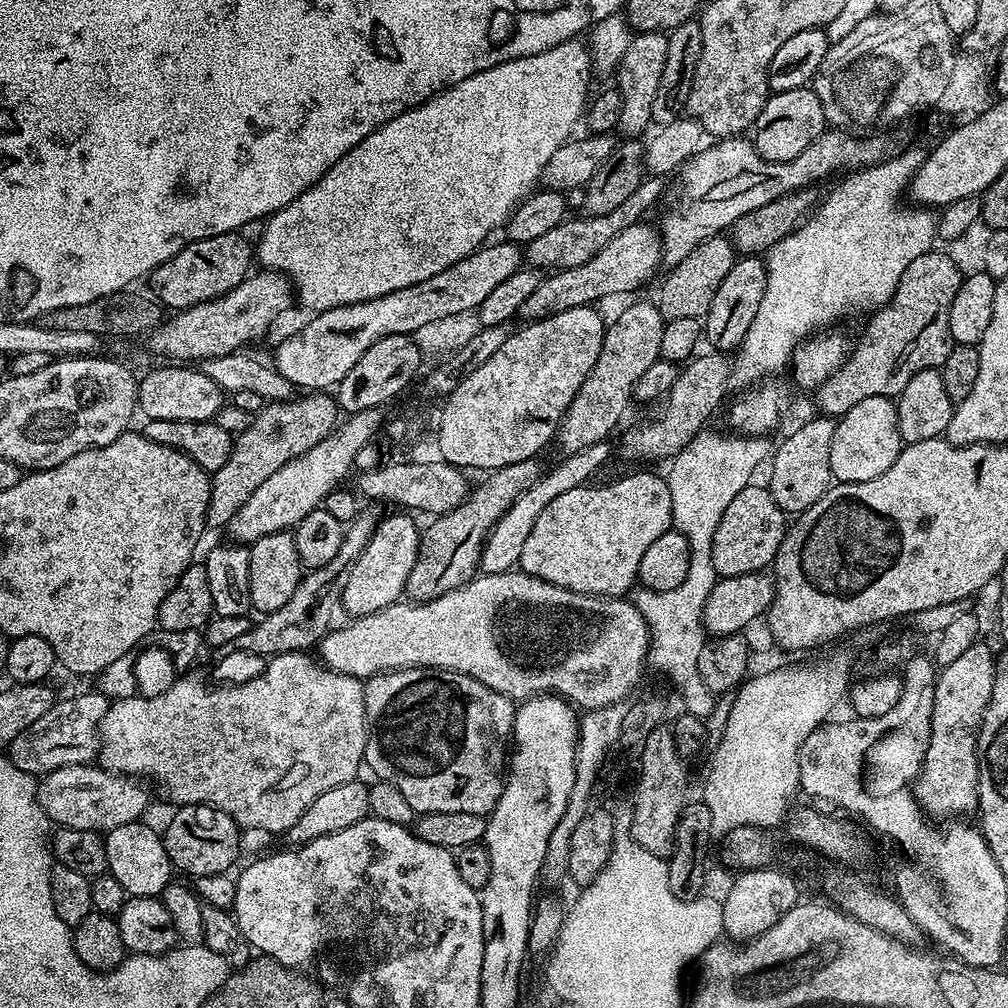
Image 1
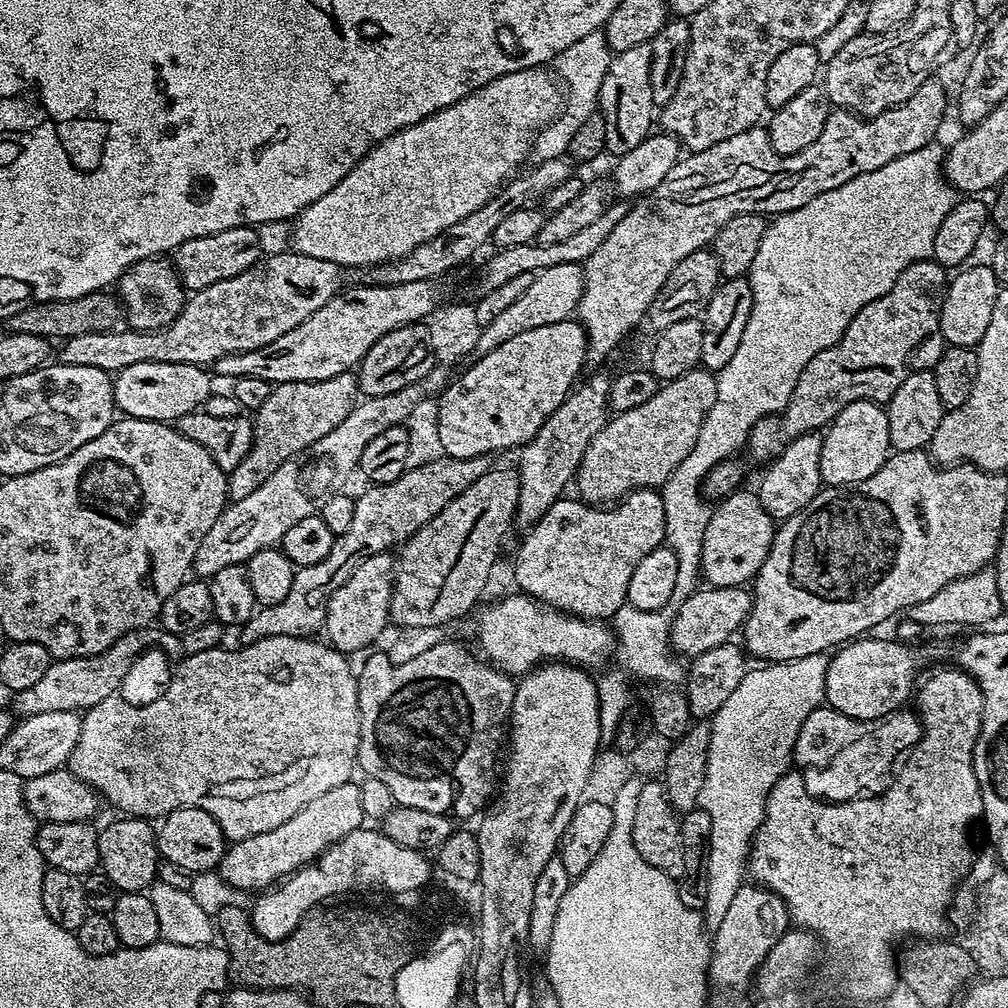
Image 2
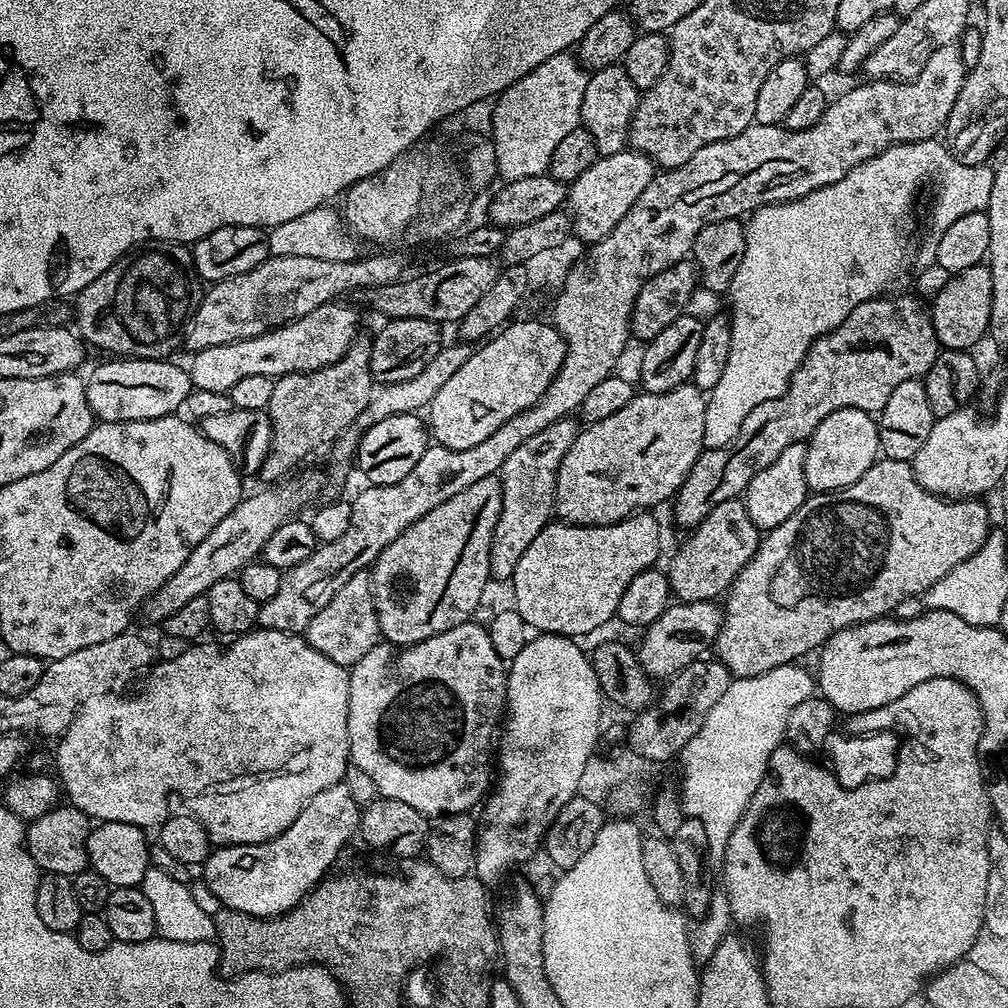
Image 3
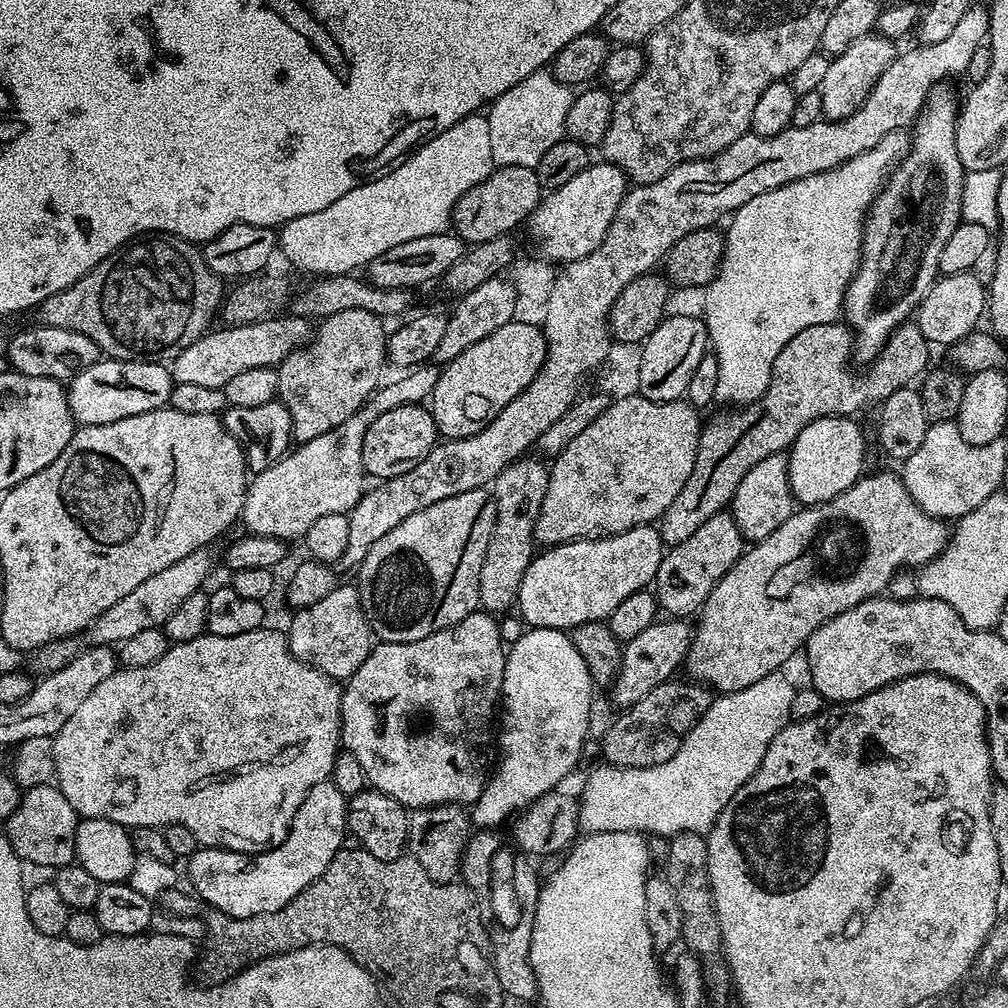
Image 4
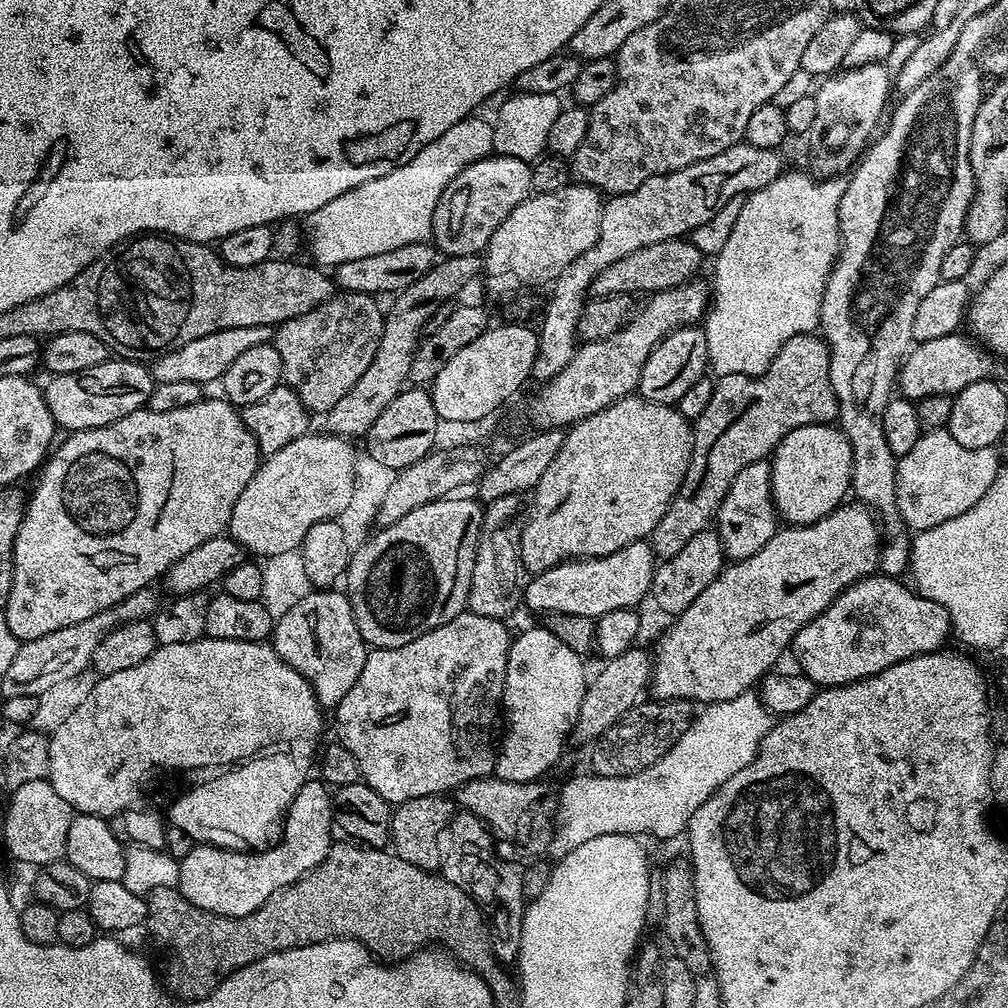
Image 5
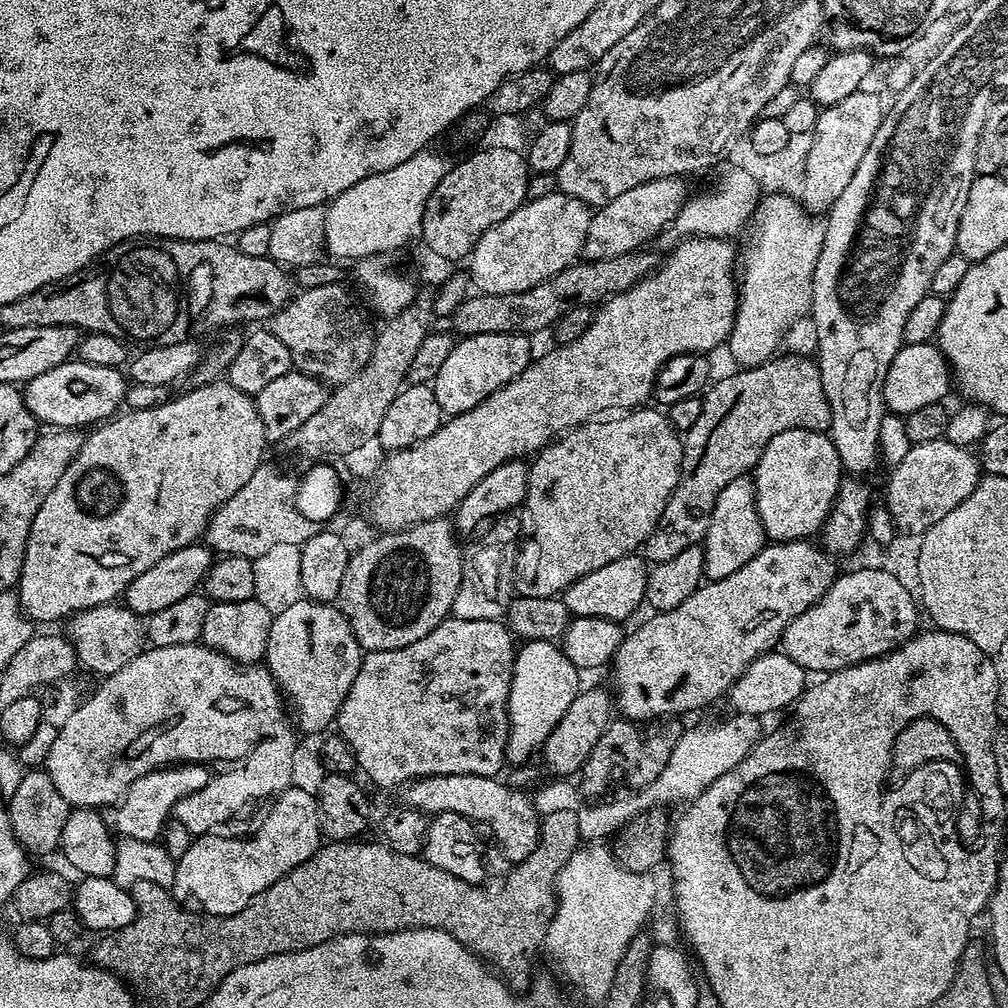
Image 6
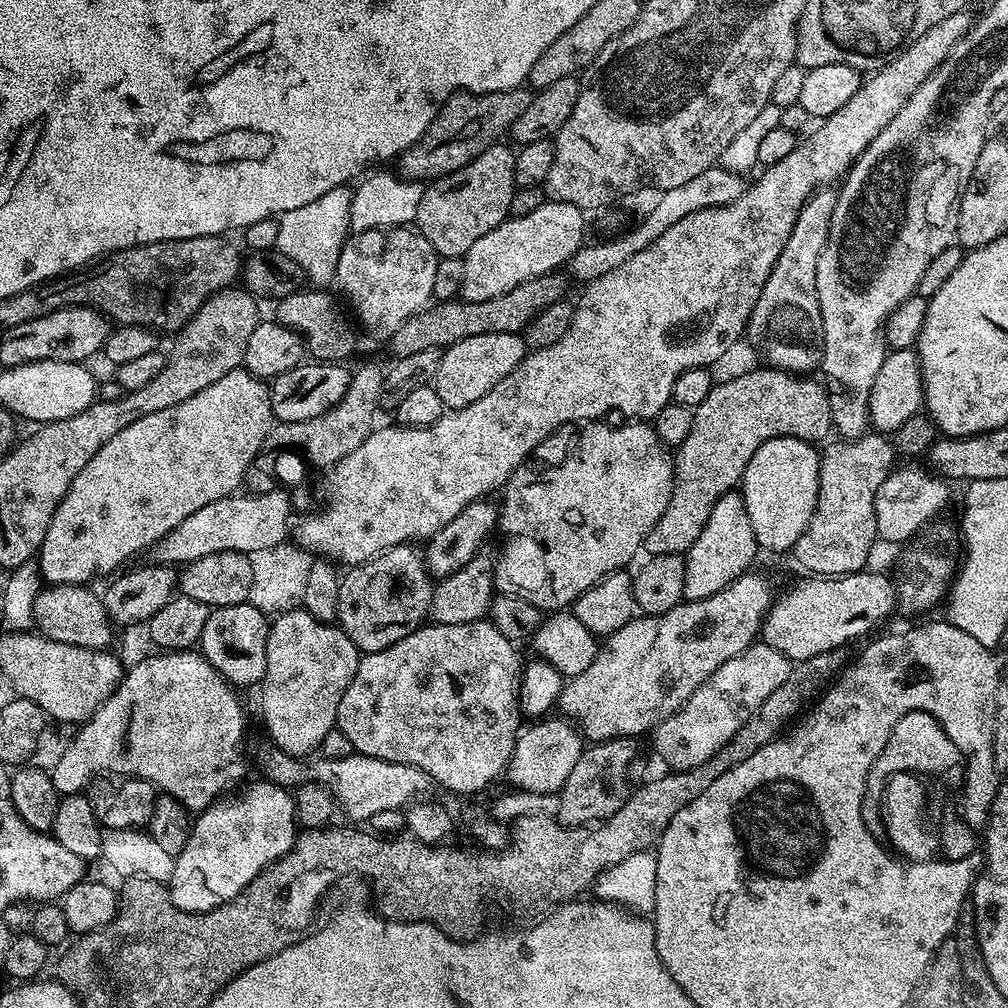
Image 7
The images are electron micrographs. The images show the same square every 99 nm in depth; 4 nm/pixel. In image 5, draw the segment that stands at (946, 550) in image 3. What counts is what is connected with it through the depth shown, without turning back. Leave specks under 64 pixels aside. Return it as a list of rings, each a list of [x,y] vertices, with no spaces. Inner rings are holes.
[[[845,502],[826,518],[813,524],[794,524],[781,527],[774,534],[774,538],[770,538],[770,542],[766,542],[766,546],[762,546],[762,550],[758,550],[758,554],[750,554],[750,558],[729,563],[724,571],[718,574],[718,578],[714,578],[714,582],[710,582],[710,586],[706,586],[706,590],[702,590],[702,594],[698,594],[698,598],[694,598],[694,602],[690,606],[686,606],[686,610],[679,612],[673,619],[676,621],[669,626],[668,633],[656,644],[650,681],[651,695],[658,700],[686,700],[689,702],[701,700],[701,705],[707,706],[730,698],[738,698],[742,693],[755,689],[763,681],[765,675],[775,669],[772,667],[779,662],[780,655],[789,651],[792,639],[798,634],[798,630],[802,630],[802,626],[806,626],[811,620],[821,616],[832,605],[834,598],[838,598],[838,594],[843,588],[849,588],[863,576],[873,575],[877,571],[881,547],[881,529],[878,527],[873,513],[859,502]]]

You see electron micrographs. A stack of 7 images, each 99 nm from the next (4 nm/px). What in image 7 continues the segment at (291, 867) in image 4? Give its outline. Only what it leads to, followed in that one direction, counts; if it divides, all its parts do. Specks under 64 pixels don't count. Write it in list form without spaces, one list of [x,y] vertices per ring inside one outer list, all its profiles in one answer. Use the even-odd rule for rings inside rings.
[[[260,778],[257,784],[249,786],[245,796],[224,799],[217,799],[195,817],[186,846],[175,857],[170,891],[176,908],[209,912],[229,904],[254,882],[262,869],[281,860],[296,844],[296,798],[289,789]]]

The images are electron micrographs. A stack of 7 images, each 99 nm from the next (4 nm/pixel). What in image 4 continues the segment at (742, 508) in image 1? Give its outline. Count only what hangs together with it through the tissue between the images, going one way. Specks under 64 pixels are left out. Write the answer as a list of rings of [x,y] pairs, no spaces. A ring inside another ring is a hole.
[[[725,510],[714,514],[707,522],[702,522],[686,542],[671,545],[665,551],[662,562],[658,566],[658,574],[654,581],[656,603],[664,608],[669,617],[692,618],[703,609],[706,598],[720,579],[738,562],[738,558],[746,551],[746,541],[734,522],[731,511]]]

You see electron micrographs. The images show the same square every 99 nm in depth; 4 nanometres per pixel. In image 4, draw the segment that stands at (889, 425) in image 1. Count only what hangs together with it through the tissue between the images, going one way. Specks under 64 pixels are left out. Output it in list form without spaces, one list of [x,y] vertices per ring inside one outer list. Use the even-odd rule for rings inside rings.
[[[827,416],[810,422],[798,438],[794,438],[788,453],[790,490],[797,505],[811,506],[838,498],[860,479],[864,468],[864,432],[850,416]]]

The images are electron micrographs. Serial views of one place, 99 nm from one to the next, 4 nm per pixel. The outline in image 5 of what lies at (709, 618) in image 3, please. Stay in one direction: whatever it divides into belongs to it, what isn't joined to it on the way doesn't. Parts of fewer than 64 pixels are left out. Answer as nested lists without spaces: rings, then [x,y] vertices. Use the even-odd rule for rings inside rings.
[[[633,646],[626,650],[626,654],[613,660],[604,660],[600,673],[593,680],[591,677],[587,681],[580,716],[574,729],[575,739],[588,740],[587,742],[599,740],[600,735],[610,730],[610,726],[614,726],[629,710],[641,703],[650,692],[653,663],[653,657],[649,653],[647,656],[640,646]]]

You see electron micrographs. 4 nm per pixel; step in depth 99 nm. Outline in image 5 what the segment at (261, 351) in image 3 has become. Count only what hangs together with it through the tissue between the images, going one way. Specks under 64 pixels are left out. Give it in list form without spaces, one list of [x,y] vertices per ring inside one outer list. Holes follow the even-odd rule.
[[[238,326],[230,330],[218,330],[214,334],[206,334],[206,338],[194,338],[194,342],[186,342],[186,346],[178,346],[178,350],[170,350],[164,356],[155,357],[150,371],[155,383],[194,382],[208,386],[211,380],[219,381],[226,374],[230,362],[238,358],[250,346],[267,344],[273,339],[274,332],[269,326]]]

